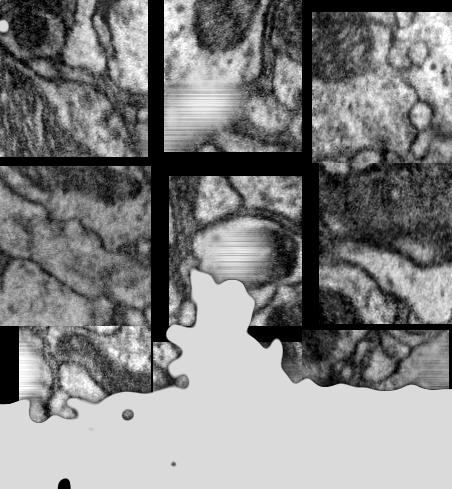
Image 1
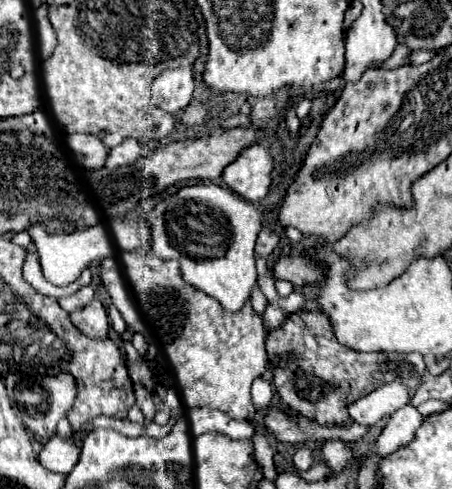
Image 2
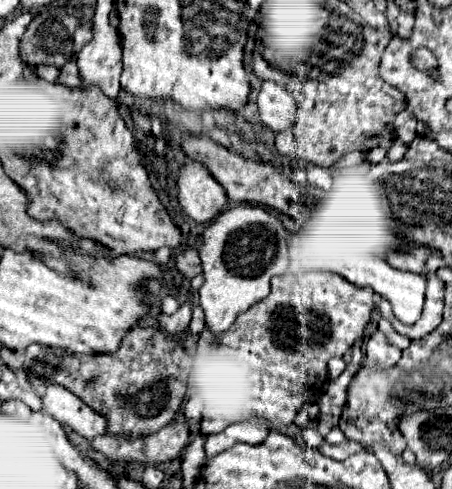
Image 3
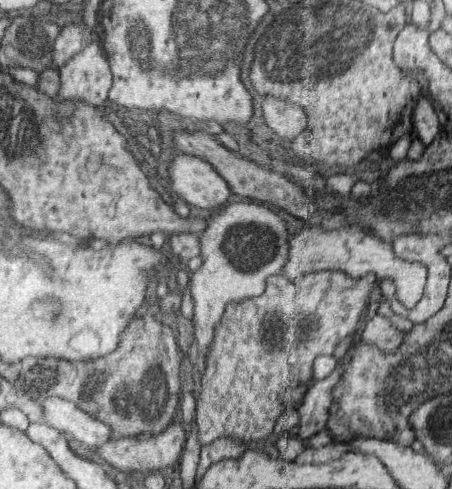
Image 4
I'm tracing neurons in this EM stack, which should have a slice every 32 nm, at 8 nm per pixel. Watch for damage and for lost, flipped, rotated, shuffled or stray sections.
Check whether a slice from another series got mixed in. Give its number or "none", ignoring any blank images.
none

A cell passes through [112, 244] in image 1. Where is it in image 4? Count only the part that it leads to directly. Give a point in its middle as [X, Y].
[75, 176]

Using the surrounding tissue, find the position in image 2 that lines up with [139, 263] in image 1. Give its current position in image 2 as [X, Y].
[300, 246]

